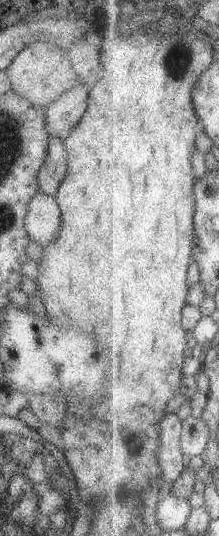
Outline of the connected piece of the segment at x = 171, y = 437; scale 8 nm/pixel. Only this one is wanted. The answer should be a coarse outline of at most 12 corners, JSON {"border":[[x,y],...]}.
{"border":[[161,421],[159,457],[164,479],[174,482],[186,466],[181,448],[183,421]]}

